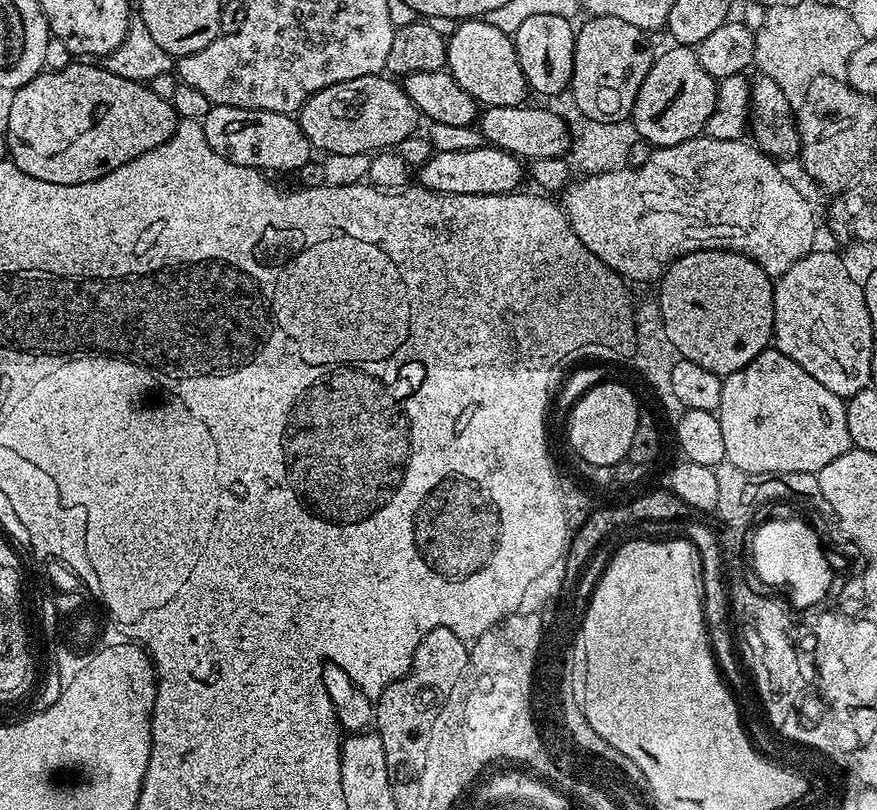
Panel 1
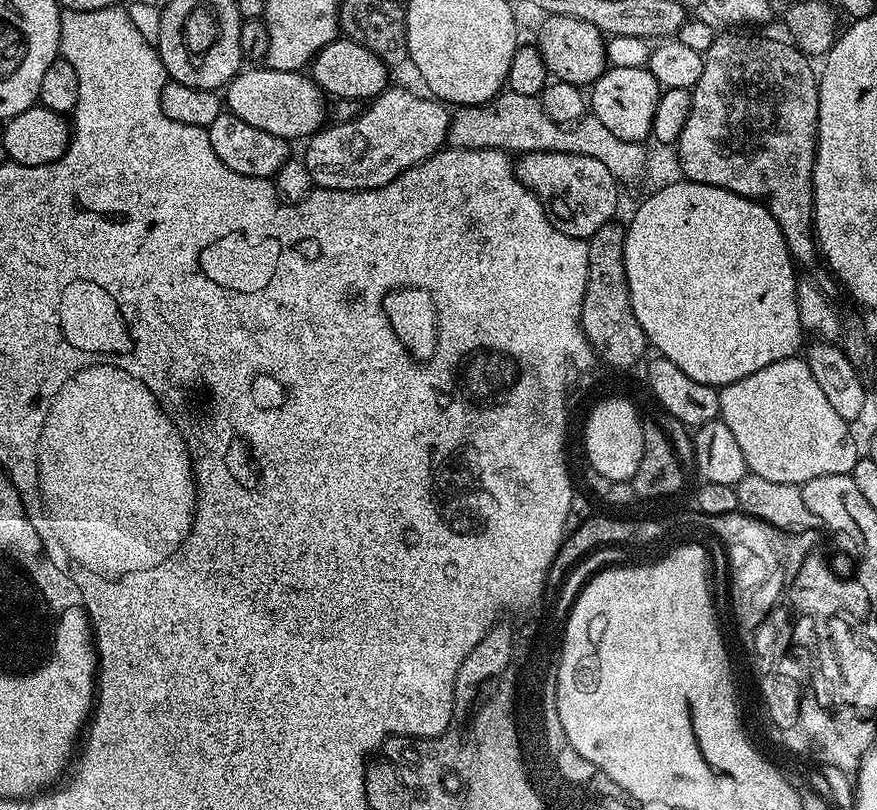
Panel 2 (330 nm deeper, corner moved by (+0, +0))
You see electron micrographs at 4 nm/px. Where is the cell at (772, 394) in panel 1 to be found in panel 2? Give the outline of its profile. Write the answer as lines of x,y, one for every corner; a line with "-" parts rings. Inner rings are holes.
799,355
786,358
782,362
770,362
770,366
762,366
762,370
754,370
754,374
746,374
746,378
738,378
738,382
730,382
719,389
720,393
720,414
719,419
730,426
730,431
734,434
734,439
738,441
738,446
742,450
742,458
746,458
746,466
751,475
758,478
767,478
769,482
790,482
791,484
805,484
810,482
810,478
822,478
830,474
842,474
847,476
852,473
858,453
856,453
856,440
852,437
849,421
842,418
842,414
834,411
834,406
830,406
830,401
826,399
826,394
822,394
814,374
810,374
810,366
807,359

